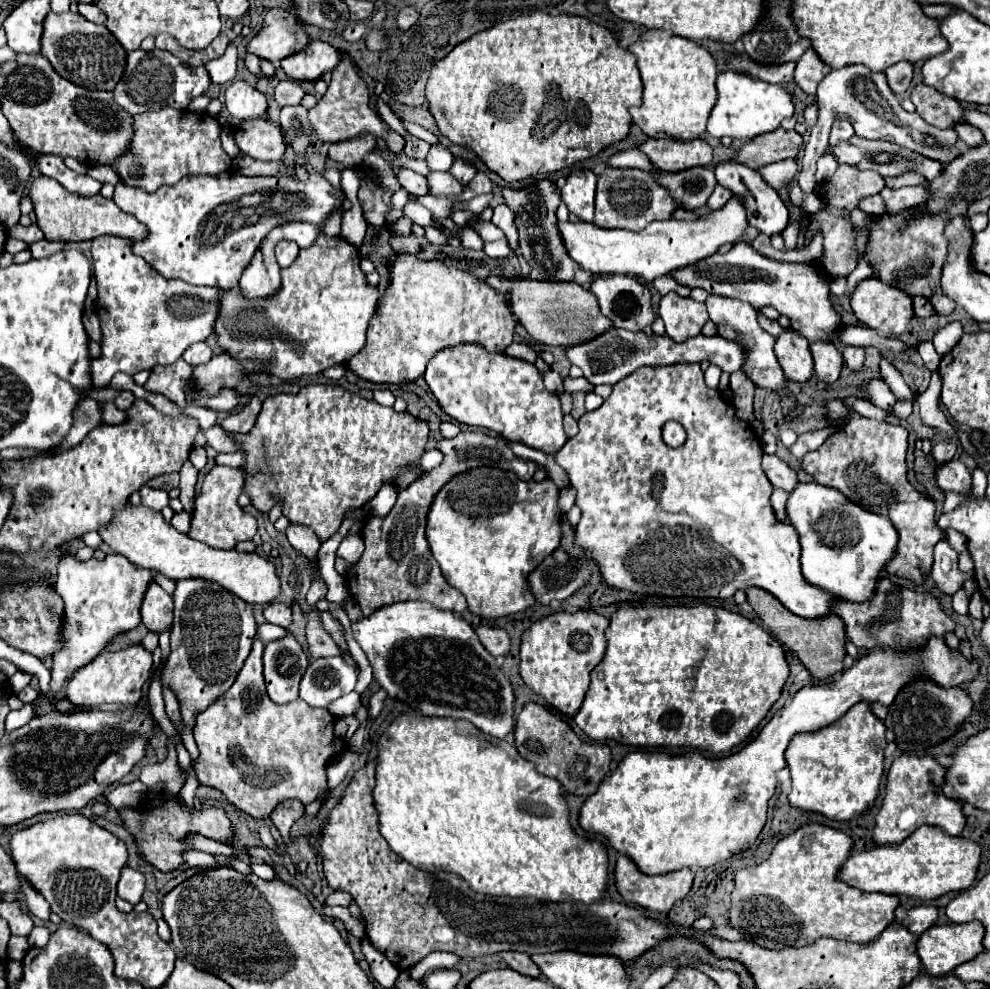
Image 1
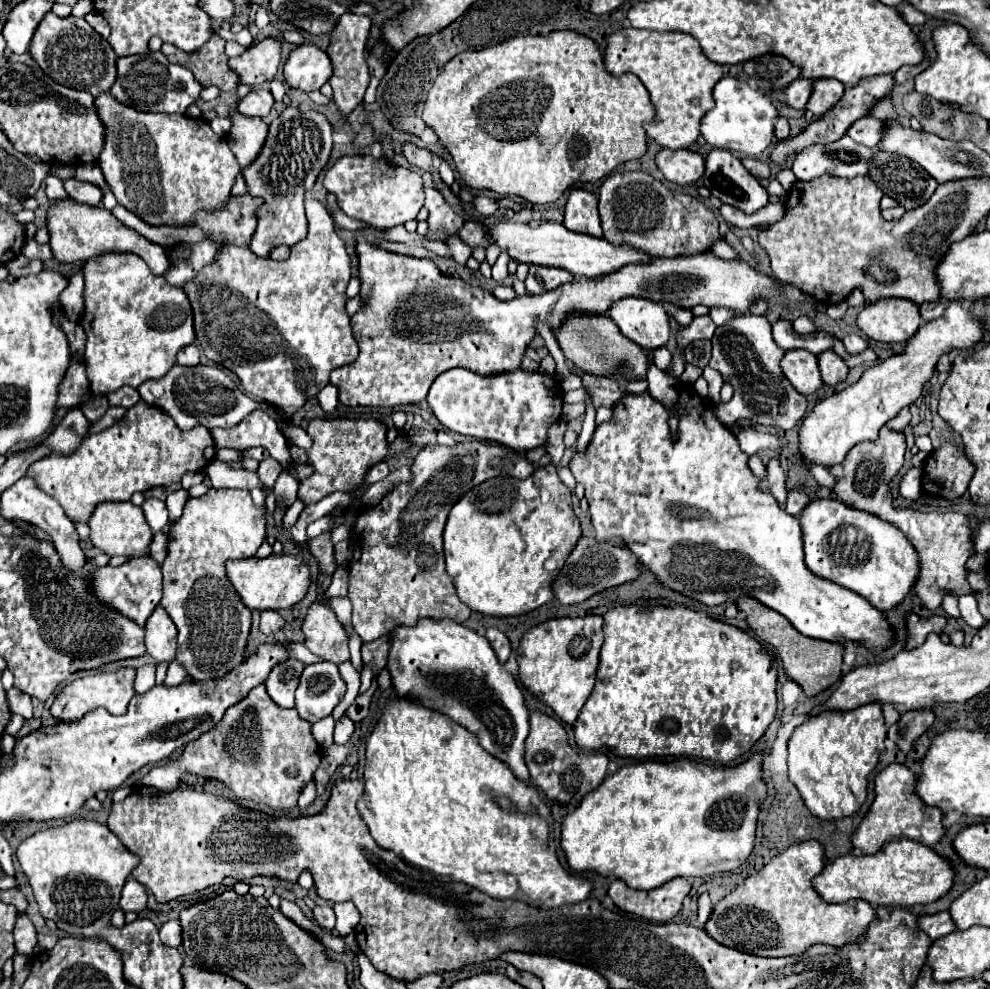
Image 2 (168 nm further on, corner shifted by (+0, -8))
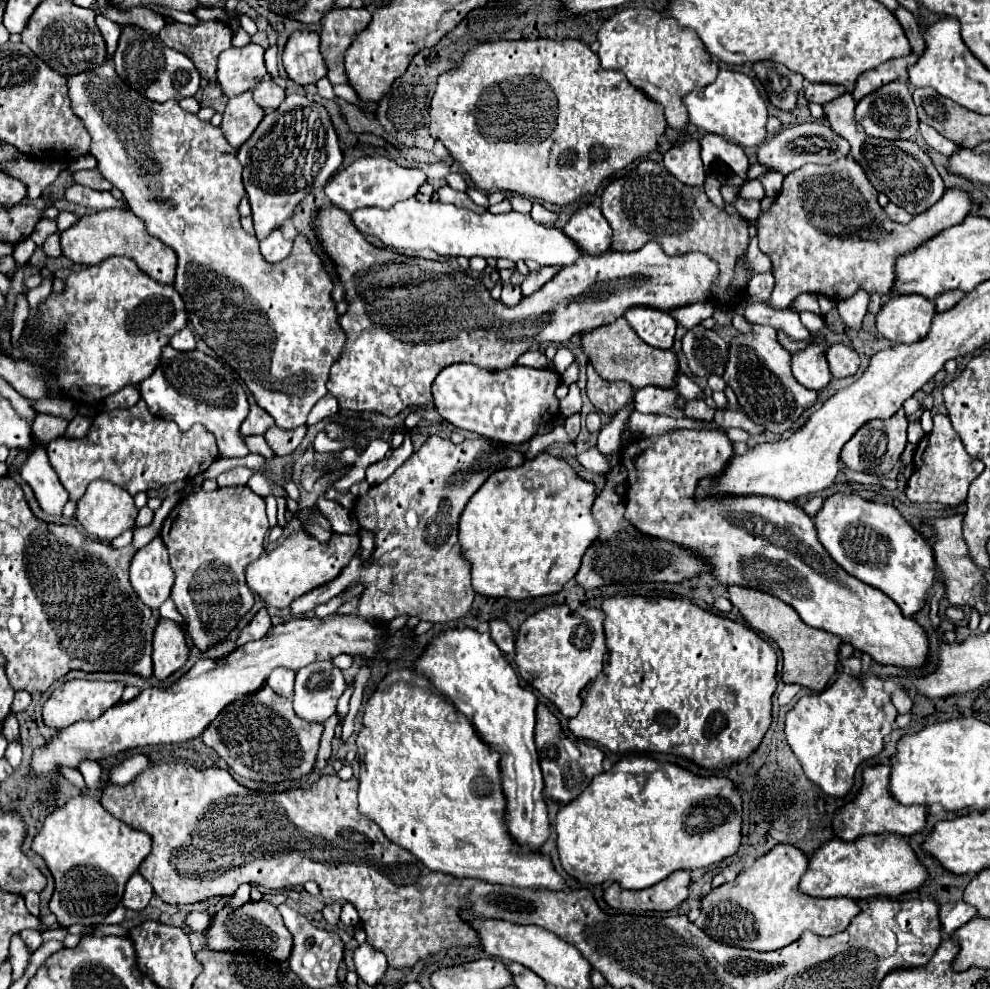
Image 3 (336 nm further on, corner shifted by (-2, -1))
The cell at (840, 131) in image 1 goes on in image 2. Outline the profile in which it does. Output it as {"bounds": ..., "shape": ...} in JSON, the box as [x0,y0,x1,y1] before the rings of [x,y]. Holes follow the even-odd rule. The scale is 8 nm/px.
{"bounds":[847,118,881,148],"shape":[[[859,118],[859,120],[847,130],[847,136],[853,138],[855,142],[859,142],[859,144],[865,144],[865,146],[869,146],[869,148],[877,148],[879,130],[881,130],[881,122],[879,122],[879,120]]]}

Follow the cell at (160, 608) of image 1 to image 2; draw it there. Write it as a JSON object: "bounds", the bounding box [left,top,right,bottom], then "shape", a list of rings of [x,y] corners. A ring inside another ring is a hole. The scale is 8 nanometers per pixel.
{"bounds":[145,606,177,662],"shape":[[[157,606],[145,624],[145,646],[155,662],[171,662],[177,648],[177,628],[169,614]]]}

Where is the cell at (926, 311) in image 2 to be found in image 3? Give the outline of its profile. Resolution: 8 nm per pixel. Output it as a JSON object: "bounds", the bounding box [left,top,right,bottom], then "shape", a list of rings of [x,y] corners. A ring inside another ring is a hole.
{"bounds":[935,289,965,311],"shape":[[[953,289],[953,291],[947,291],[947,293],[941,293],[939,297],[935,297],[935,305],[937,305],[937,311],[947,311],[951,307],[955,307],[961,299],[965,297],[965,293],[961,289]]]}

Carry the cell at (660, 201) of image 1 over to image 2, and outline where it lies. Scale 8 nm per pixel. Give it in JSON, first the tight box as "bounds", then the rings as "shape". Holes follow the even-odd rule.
{"bounds":[599,172,721,256],"shape":[[[615,172],[611,174],[599,188],[599,214],[601,214],[601,228],[603,238],[613,244],[633,244],[645,252],[657,252],[657,256],[675,256],[677,252],[685,252],[687,256],[697,254],[697,248],[711,248],[711,242],[721,238],[717,232],[717,216],[715,212],[705,206],[701,200],[693,198],[691,194],[681,194],[669,190],[665,184],[655,180],[647,172]]]}

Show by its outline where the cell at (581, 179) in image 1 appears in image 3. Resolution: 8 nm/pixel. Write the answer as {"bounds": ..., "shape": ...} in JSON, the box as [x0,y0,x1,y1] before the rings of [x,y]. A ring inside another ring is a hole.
{"bounds":[565,205,611,255],"shape":[[[593,205],[579,209],[565,225],[565,235],[577,243],[581,253],[599,255],[611,245],[611,225]]]}

